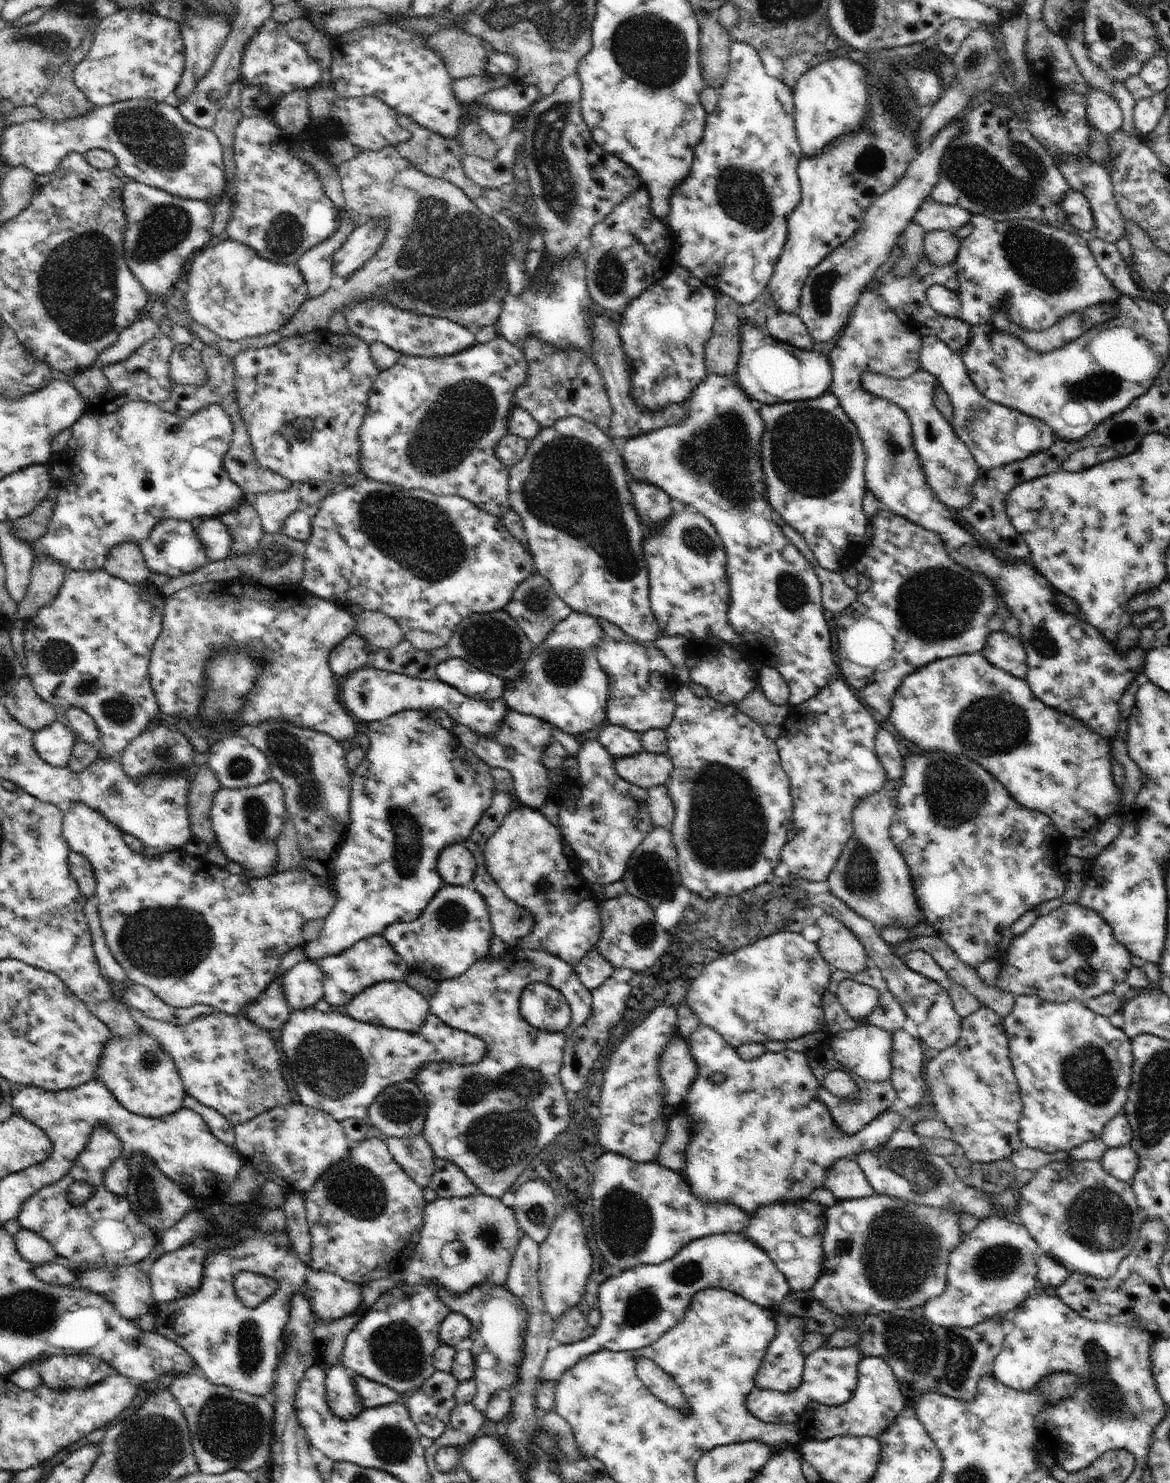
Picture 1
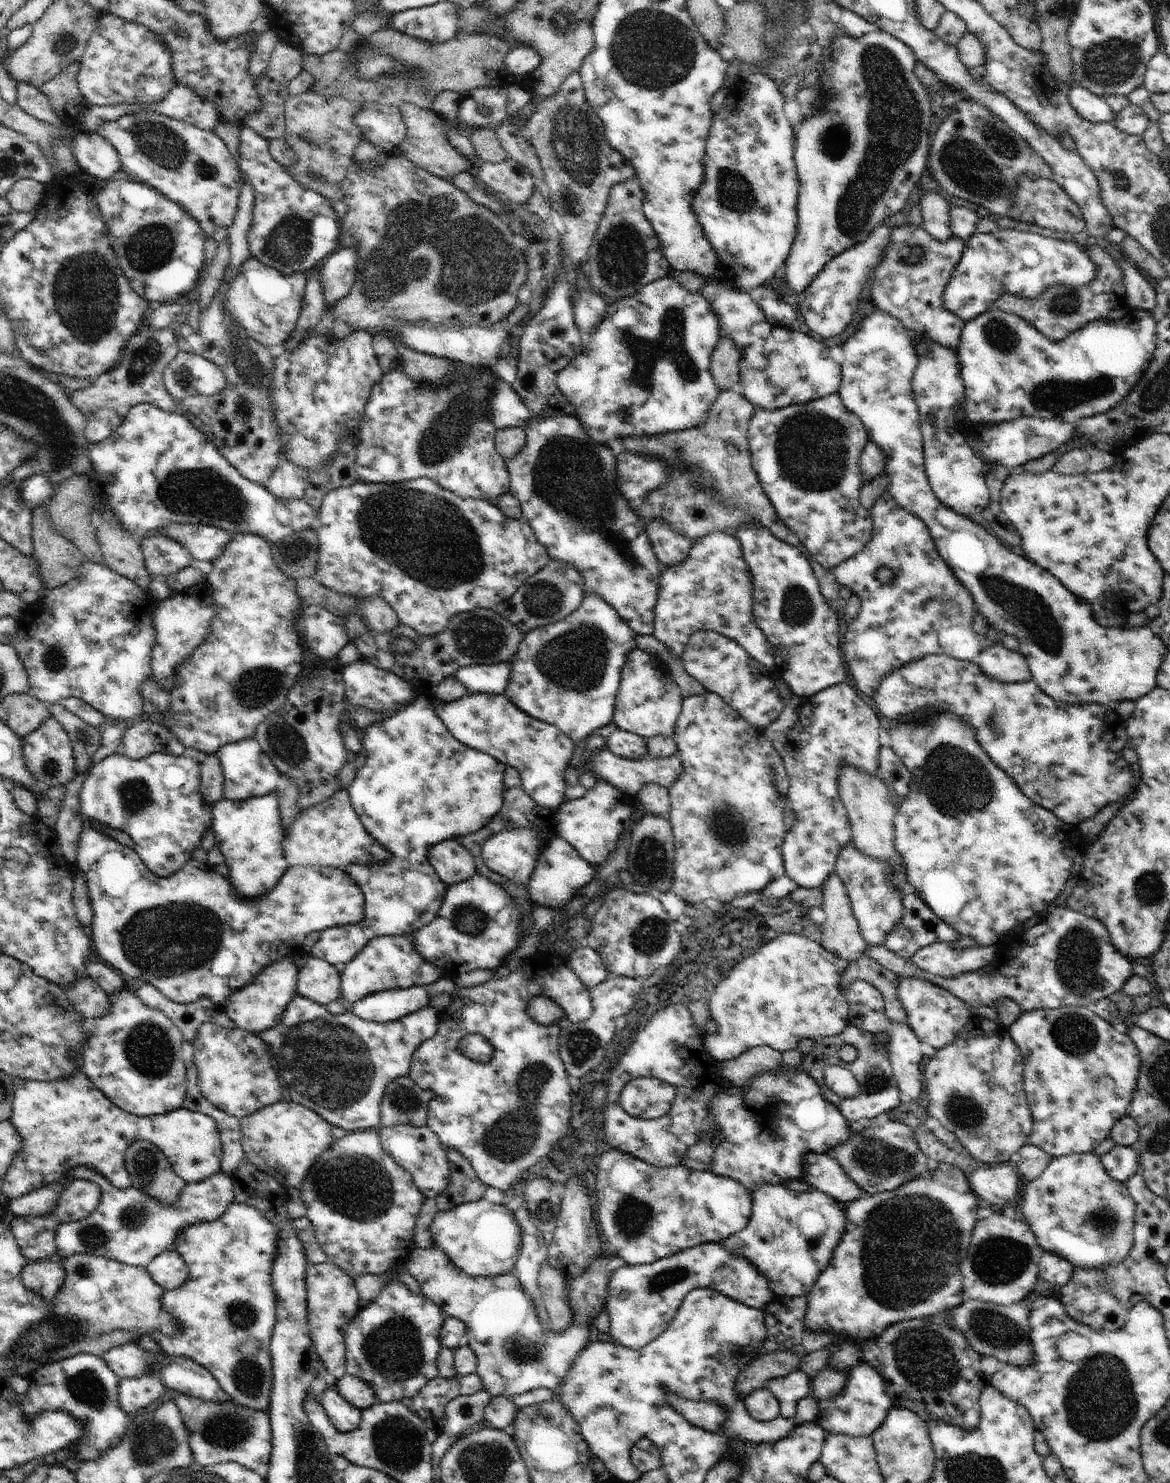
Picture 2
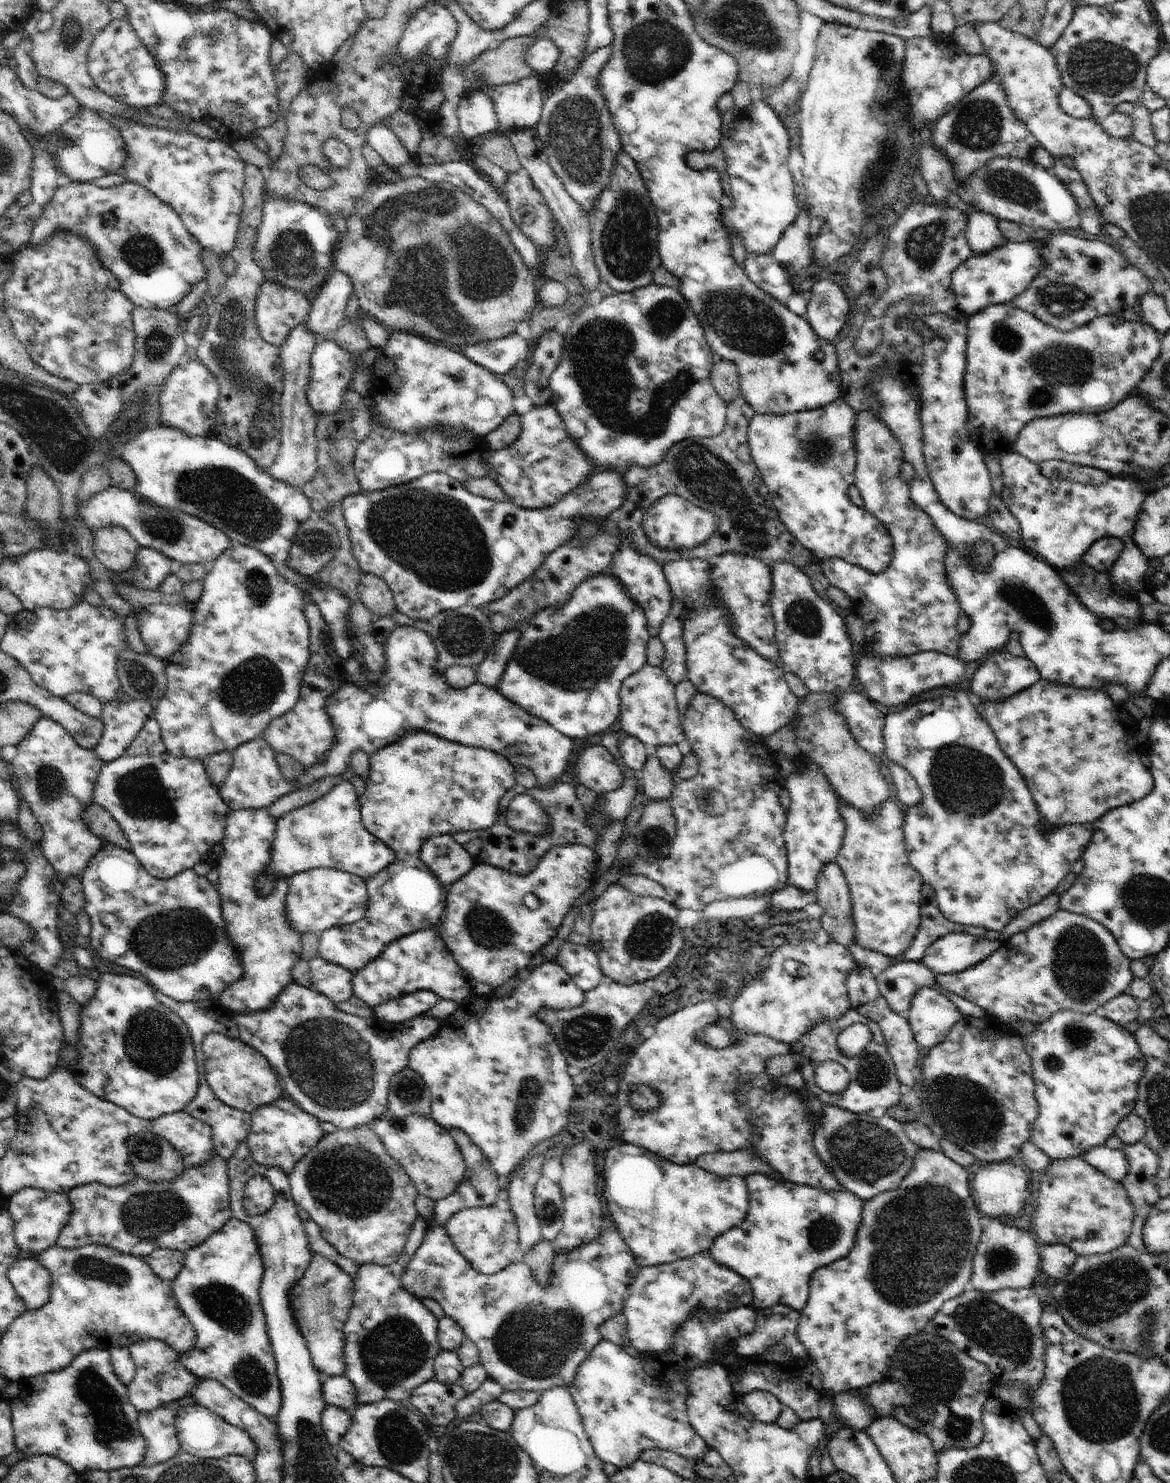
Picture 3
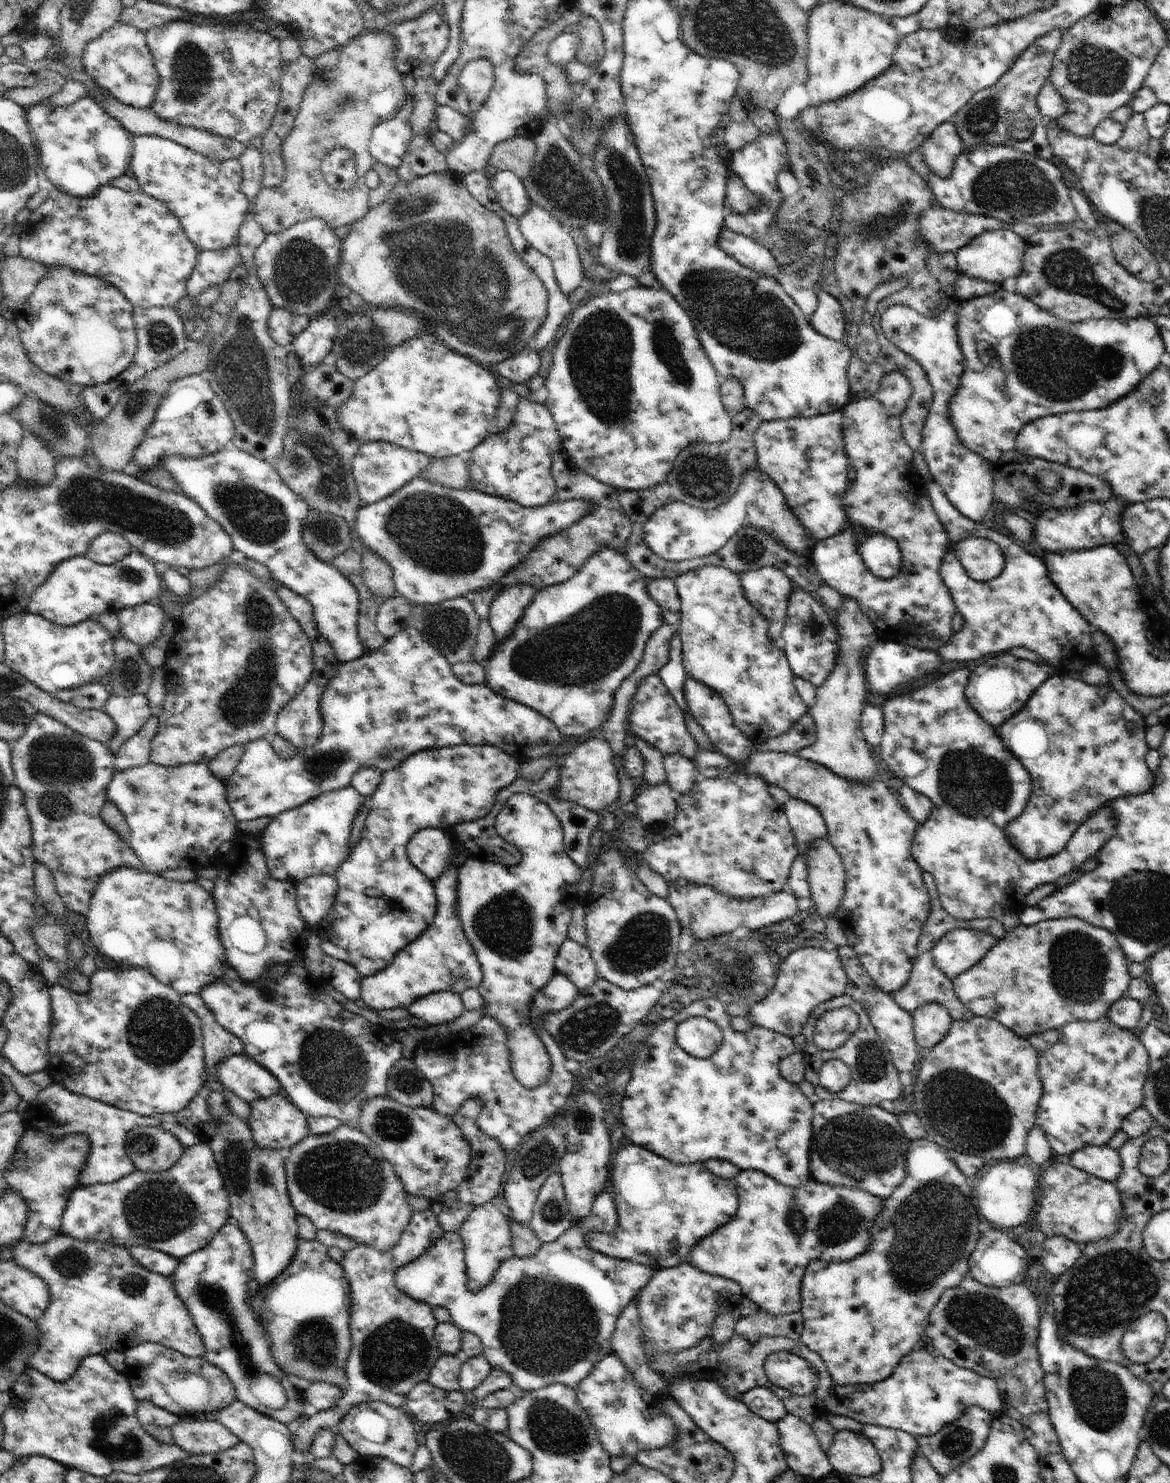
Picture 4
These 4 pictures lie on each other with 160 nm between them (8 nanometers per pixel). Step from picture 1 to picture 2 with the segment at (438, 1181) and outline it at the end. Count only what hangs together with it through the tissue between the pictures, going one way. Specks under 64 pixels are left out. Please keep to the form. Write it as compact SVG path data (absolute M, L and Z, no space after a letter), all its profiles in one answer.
M456 1148L446 1149L446 1160L450 1162L450 1180L446 1190L436 1196L438 1211L447 1212L460 1204L483 1198L488 1186L478 1180L470 1162L464 1160L464 1156L456 1152Z

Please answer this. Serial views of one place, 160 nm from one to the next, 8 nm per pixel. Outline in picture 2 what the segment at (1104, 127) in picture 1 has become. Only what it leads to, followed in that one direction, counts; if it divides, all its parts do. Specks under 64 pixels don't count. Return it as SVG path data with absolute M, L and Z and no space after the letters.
M1074 86L1067 94L1071 108L1084 120L1094 124L1112 122L1116 114L1105 100L1082 86Z

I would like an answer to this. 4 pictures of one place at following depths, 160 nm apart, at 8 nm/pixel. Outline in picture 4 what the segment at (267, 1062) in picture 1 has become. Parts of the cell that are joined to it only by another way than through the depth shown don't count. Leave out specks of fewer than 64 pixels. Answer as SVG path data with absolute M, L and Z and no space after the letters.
M246 1053L221 1062L218 1074L225 1088L248 1104L282 1093L278 1079Z

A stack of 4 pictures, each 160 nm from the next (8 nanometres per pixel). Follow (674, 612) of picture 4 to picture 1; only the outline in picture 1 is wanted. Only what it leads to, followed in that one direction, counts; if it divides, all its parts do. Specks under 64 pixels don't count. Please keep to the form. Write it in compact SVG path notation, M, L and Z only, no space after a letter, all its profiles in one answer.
M568 417L558 420L557 424L550 428L542 429L538 432L538 436L531 441L526 455L518 464L509 469L509 504L518 518L522 520L522 528L524 528L526 540L528 540L527 548L534 558L535 569L537 572L550 580L552 590L564 600L564 604L568 604L572 611L582 614L590 614L608 620L622 633L630 636L638 644L653 644L658 638L662 638L662 630L656 622L654 614L649 606L649 589L648 568L646 566L646 558L642 552L642 542L646 537L646 531L639 521L639 517L635 508L632 492L628 488L628 478L623 454L616 448L612 439L610 439L604 431L596 424L588 423L579 417Z

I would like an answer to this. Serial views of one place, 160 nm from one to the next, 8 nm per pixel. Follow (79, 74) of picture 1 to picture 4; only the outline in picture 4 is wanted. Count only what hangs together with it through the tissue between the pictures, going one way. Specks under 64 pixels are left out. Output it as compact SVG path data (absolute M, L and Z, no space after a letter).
M126 23L110 27L86 45L82 60L83 70L102 90L122 104L137 109L148 109L160 86L158 71L145 34Z

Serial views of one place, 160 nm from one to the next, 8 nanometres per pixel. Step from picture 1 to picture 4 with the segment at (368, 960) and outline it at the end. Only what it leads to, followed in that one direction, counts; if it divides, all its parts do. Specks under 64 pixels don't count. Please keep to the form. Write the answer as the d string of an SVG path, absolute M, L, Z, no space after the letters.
M450 836L456 856L451 865L436 879L433 887L437 898L437 911L430 926L406 948L403 948L388 968L361 980L361 999L370 1008L380 1011L388 1008L406 1008L429 994L452 991L462 994L468 989L477 989L483 981L483 970L476 951L461 923L458 904L458 869L467 861L469 850L456 843Z

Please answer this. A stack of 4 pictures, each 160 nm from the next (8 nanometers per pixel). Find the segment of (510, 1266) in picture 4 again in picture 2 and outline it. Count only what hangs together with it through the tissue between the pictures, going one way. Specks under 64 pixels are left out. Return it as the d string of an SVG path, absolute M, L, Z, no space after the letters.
M434 1245L426 1249L416 1247L411 1253L406 1269L411 1276L414 1276L416 1283L422 1289L421 1294L424 1294L428 1300L432 1300L445 1316L458 1318L466 1324L464 1343L476 1354L476 1374L481 1379L483 1390L490 1392L492 1396L504 1394L508 1398L513 1398L542 1387L555 1393L560 1389L574 1360L589 1344L591 1323L594 1323L594 1320L600 1316L600 1312L606 1309L608 1284L611 1280L611 1278L608 1278L606 1270L608 1270L610 1259L610 1257L600 1254L584 1274L578 1276L578 1278L572 1278L568 1284L565 1284L568 1304L572 1308L574 1318L572 1318L570 1328L564 1330L564 1332L554 1332L552 1329L544 1330L542 1328L542 1322L536 1314L536 1306L534 1306L532 1296L522 1290L520 1282L512 1273L490 1278L468 1276L456 1264L452 1264L452 1260L448 1258L448 1254L442 1248Z

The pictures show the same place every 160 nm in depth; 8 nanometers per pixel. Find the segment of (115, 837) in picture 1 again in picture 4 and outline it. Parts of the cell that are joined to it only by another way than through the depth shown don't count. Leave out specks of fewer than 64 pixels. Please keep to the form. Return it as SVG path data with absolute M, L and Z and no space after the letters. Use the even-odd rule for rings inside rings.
M120 867L100 879L84 916L84 928L88 929L101 954L128 967L149 970L162 984L173 986L181 995L199 994L200 989L219 977L226 967L215 900L197 881L179 883L162 878L157 873ZM312 875L295 885L300 914L316 929L317 924L329 913L338 892L334 875Z

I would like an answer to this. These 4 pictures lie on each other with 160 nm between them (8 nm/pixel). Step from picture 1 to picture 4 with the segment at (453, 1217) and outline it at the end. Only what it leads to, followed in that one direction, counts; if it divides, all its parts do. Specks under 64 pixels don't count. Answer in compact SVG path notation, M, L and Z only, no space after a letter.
M488 1201L472 1209L458 1232L465 1246L468 1290L477 1293L492 1280L500 1265L514 1256L511 1243L511 1226L507 1216Z

